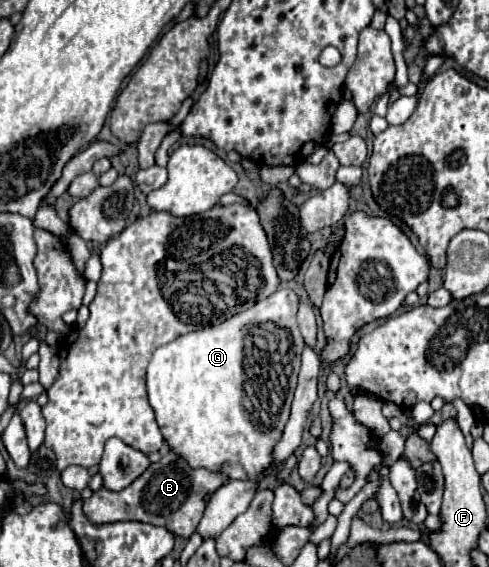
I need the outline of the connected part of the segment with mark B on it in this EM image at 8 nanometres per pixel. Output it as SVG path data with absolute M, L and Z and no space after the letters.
M166 451L166 455L158 463L152 463L126 489L114 493L102 487L96 493L92 493L92 497L84 501L84 513L92 523L98 525L114 523L114 521L142 521L142 523L166 527L170 529L170 533L174 533L174 537L188 539L198 527L198 521L202 519L204 513L202 497L210 491L214 493L224 481L226 477L222 473L212 473L208 469L192 471L182 457L178 457L172 451Z

